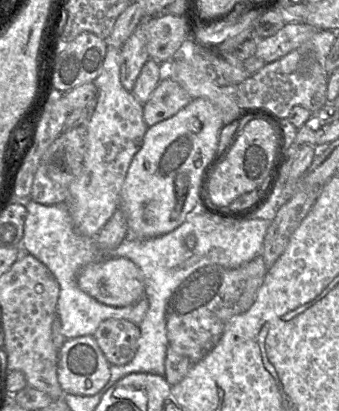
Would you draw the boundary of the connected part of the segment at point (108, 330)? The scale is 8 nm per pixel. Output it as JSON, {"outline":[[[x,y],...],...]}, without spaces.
{"outline":[[[107,319],[93,336],[111,365],[126,365],[136,354],[140,329],[125,319]]]}

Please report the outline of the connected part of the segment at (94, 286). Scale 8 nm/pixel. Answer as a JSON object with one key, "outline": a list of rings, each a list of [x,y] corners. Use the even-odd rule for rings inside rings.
{"outline":[[[123,257],[87,264],[80,269],[77,282],[85,293],[108,306],[130,306],[145,296],[142,271]]]}

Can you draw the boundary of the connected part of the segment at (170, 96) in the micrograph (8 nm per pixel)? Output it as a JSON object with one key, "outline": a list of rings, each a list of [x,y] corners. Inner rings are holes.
{"outline":[[[164,76],[149,100],[143,104],[143,118],[148,127],[166,120],[192,101],[191,96],[171,76]]]}

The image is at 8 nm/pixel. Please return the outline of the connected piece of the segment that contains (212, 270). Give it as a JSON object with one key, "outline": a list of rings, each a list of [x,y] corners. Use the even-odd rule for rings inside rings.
{"outline":[[[257,256],[234,268],[203,267],[176,288],[168,300],[165,314],[168,346],[164,378],[170,386],[180,383],[192,367],[217,345],[230,318],[252,306],[266,273],[262,256]]]}

